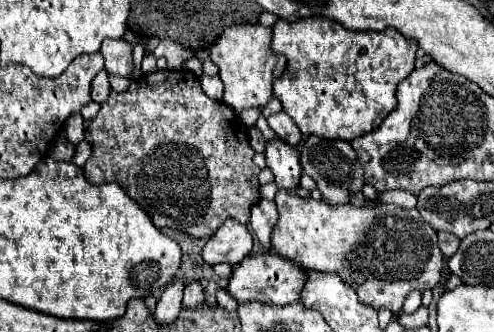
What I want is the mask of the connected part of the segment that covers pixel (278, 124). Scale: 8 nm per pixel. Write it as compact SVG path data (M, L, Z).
M279 111L271 117L267 117L267 123L269 127L277 133L279 139L283 139L285 143L289 143L291 147L295 147L301 139L301 131L297 129L297 125L291 121L291 117L287 117L285 111Z

